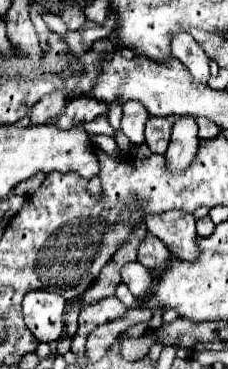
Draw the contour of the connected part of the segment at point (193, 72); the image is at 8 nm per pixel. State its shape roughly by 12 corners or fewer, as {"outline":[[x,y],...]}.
{"outline":[[177,33],[173,55],[193,81],[207,85],[209,57],[189,37]]}

